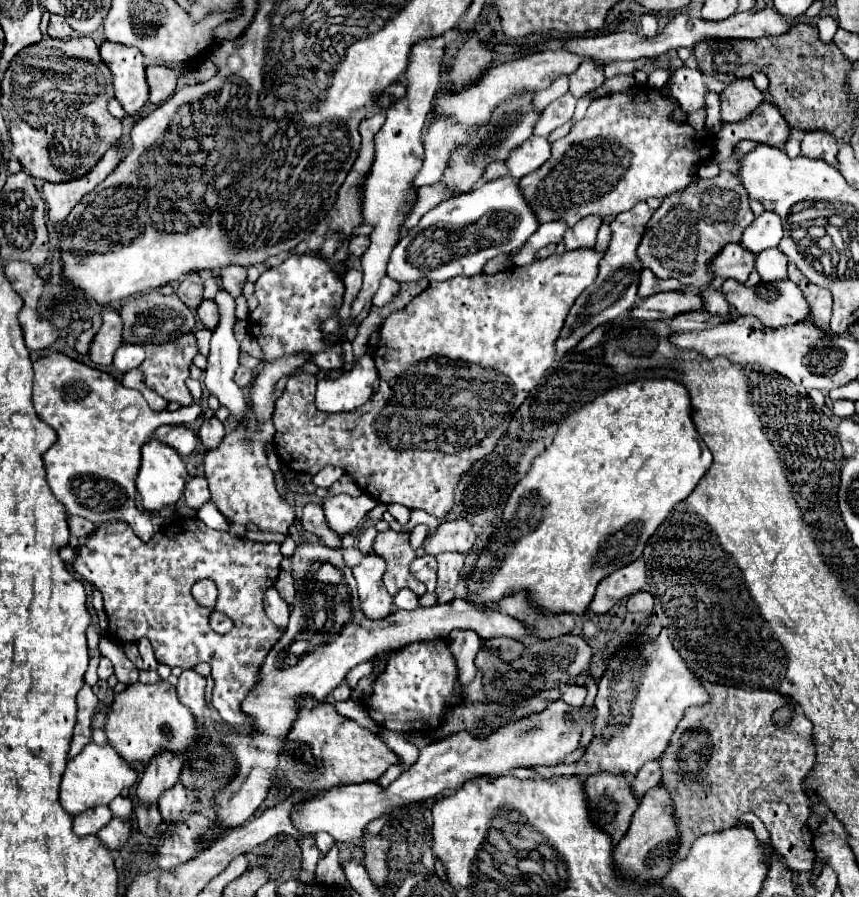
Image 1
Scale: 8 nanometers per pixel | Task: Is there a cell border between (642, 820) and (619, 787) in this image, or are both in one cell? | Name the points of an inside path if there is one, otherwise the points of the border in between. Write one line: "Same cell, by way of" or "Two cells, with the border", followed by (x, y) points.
Two cells, with the border (614, 845), (621, 841), (627, 829), (629, 829), (631, 819), (639, 808), (640, 800)

